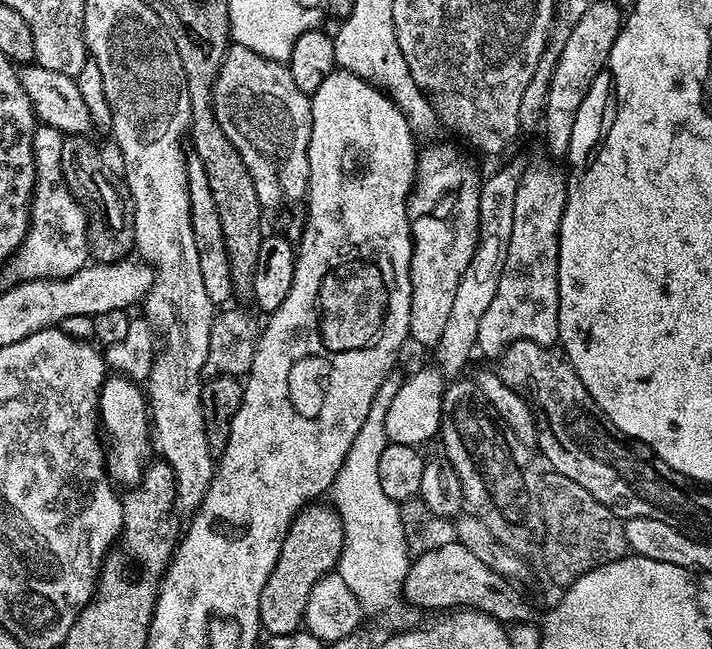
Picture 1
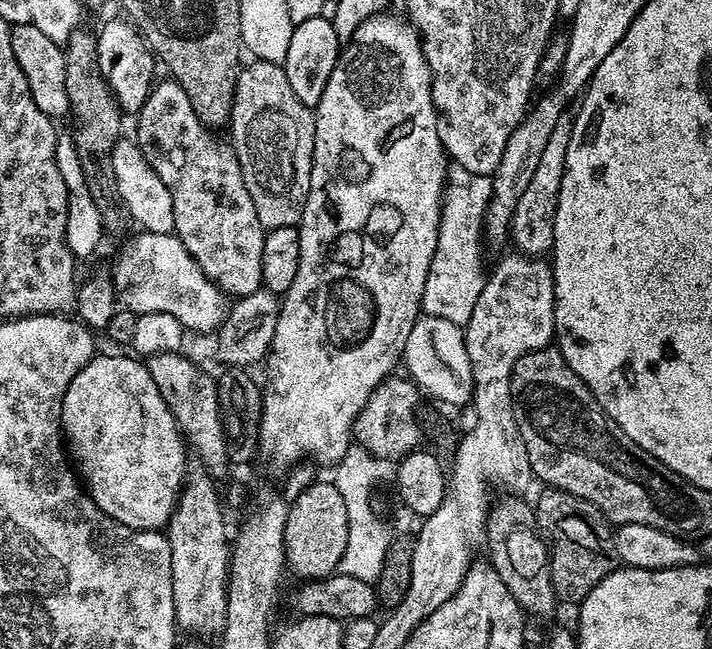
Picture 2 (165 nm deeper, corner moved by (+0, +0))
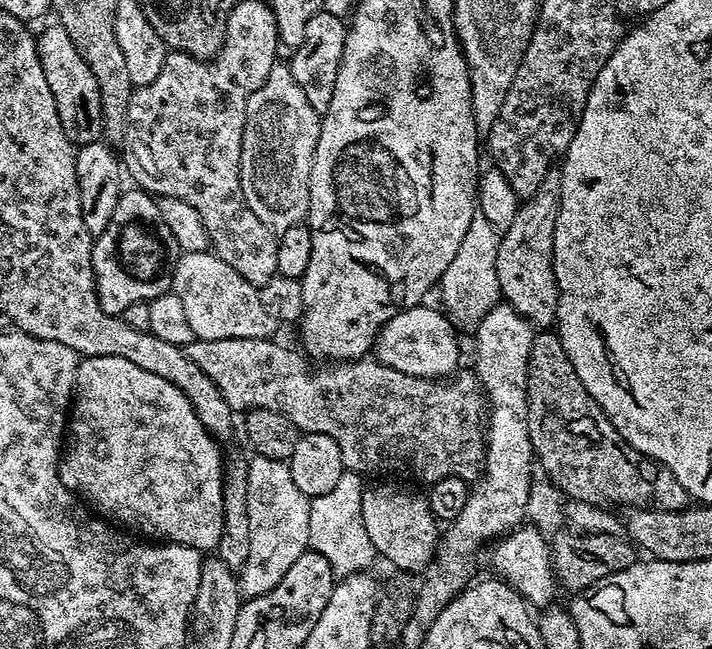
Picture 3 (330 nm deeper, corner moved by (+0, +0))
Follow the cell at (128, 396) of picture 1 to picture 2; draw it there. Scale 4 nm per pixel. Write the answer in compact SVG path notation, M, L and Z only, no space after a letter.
M103 354L93 356L92 361L74 376L62 398L60 427L63 439L66 441L67 451L78 469L78 476L83 487L98 507L102 509L104 515L111 520L117 520L122 526L130 526L136 532L159 532L167 529L172 511L180 503L180 493L190 471L190 465L188 465L189 449L186 447L186 440L181 433L179 424L173 418L171 410L166 406L154 378L150 378L147 367L139 359L133 358L131 355L128 356L103 356Z

